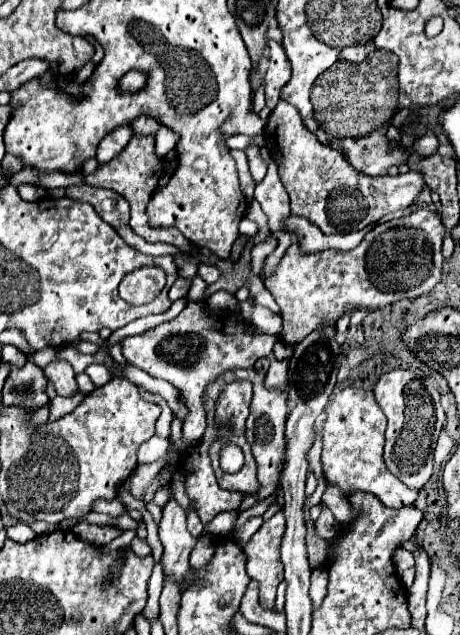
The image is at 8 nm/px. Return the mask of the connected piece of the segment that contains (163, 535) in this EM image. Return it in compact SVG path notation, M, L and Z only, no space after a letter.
M164 482L162 490L168 492L168 502L162 508L162 522L158 532L164 546L164 574L172 574L180 584L180 576L184 576L184 572L190 568L188 558L198 538L186 530L186 510L176 502L172 484Z

